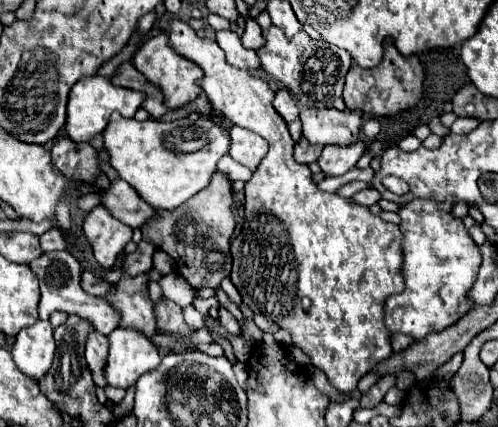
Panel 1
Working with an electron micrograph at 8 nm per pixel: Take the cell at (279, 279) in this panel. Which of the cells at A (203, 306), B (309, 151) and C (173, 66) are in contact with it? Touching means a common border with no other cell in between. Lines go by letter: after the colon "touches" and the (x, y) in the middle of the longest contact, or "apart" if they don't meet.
A: apart
B: touches (293, 157)
C: touches (187, 58)

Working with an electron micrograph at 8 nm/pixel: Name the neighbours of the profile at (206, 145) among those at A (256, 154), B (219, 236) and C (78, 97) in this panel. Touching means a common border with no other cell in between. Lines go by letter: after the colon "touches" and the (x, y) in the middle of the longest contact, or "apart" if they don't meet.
A: touches (230, 141)
B: touches (191, 197)
C: touches (111, 117)

